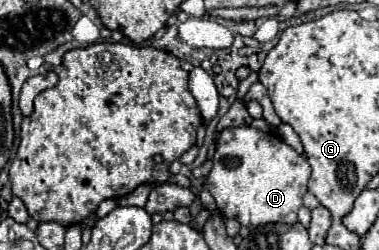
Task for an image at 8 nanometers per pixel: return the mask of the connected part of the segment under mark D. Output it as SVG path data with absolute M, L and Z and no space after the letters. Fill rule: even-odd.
M229 127L221 131L217 151L213 157L213 167L207 175L207 189L215 199L217 209L225 219L237 219L249 229L257 229L267 223L297 223L297 211L303 205L303 195L307 193L307 181L311 177L311 167L303 155L291 149L275 133L263 133L253 127Z

